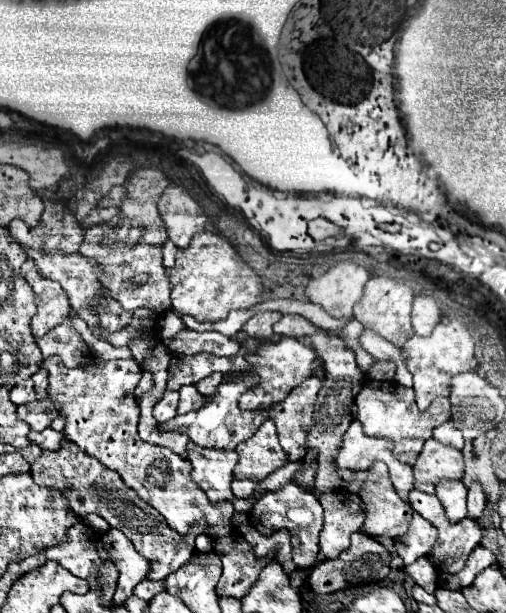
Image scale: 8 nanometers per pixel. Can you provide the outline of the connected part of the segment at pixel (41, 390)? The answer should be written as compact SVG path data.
M39 368L33 376L31 376L33 384L35 384L35 390L37 390L37 396L43 398L43 394L47 394L47 370L45 368Z

